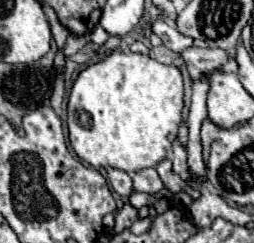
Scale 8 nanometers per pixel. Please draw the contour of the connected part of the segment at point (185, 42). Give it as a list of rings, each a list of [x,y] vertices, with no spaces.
[[[154,20],[152,22],[152,32],[158,34],[162,38],[164,46],[174,50],[174,52],[180,52],[180,50],[186,50],[188,46],[192,46],[192,40],[188,36],[180,34],[176,30],[176,26],[172,26],[172,24],[164,22],[164,20]]]

